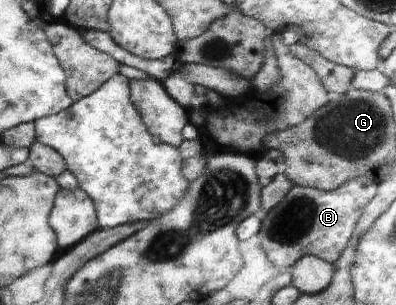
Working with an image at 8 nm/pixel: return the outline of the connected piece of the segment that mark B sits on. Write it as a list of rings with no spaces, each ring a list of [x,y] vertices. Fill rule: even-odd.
[[[370,175],[346,181],[334,191],[293,186],[288,195],[264,216],[261,223],[260,245],[274,267],[294,266],[302,257],[314,255],[334,264],[352,237],[352,229],[360,213],[378,192],[378,182]]]

